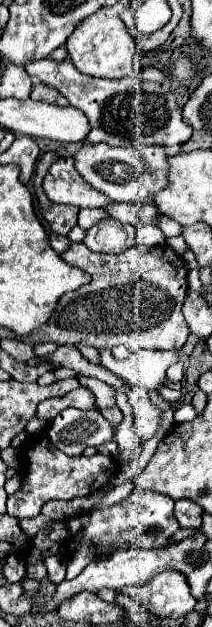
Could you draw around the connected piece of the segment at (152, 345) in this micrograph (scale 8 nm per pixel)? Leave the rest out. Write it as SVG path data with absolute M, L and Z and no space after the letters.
M72 243L60 257L68 265L90 273L92 283L60 297L52 319L32 333L40 335L40 341L92 345L96 349L126 345L130 351L184 347L190 335L182 317L182 305L188 291L188 267L172 247L156 245L140 249L140 245L136 245L118 255L104 255L90 251L84 243Z

